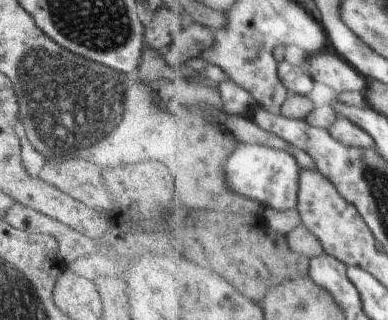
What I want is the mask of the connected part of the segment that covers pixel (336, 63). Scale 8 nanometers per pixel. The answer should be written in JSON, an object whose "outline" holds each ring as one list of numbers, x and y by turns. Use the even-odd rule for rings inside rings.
{"outline":[[328,49,315,55,308,72,314,81,329,86,338,95,361,92,368,86,368,79,334,50]]}

